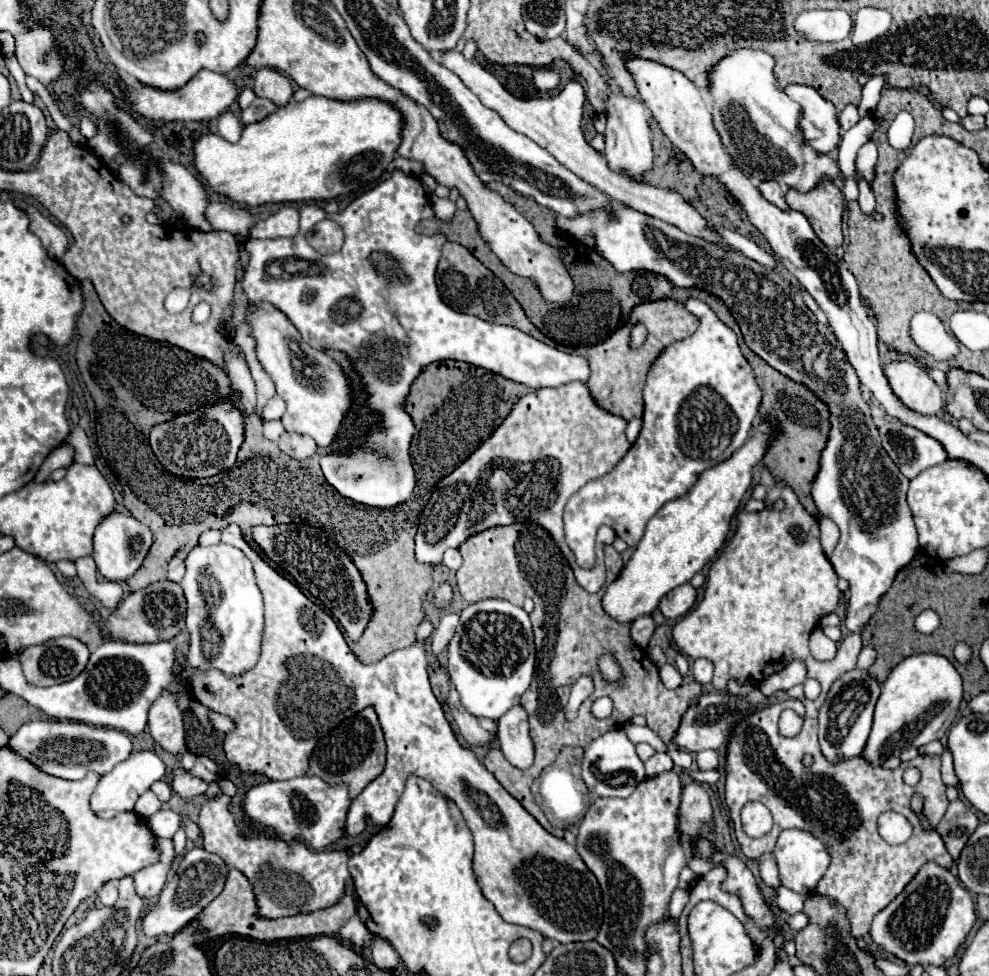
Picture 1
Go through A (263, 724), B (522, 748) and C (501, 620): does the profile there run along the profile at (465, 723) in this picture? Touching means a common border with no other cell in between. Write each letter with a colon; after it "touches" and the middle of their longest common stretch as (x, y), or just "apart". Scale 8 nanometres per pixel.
A: touches (464, 743)
B: touches (497, 729)
C: touches (466, 709)

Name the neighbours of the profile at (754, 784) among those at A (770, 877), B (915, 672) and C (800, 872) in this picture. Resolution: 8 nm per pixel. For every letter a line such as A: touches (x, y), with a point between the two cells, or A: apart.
A: touches (763, 855)
B: touches (868, 762)
C: touches (812, 835)

